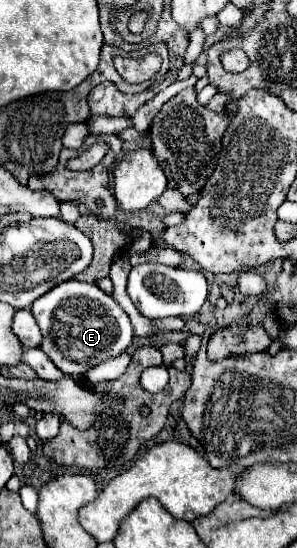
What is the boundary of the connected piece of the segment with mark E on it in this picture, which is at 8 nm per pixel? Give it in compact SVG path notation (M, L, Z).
M77 279L65 281L41 295L31 305L31 313L43 331L41 349L47 351L51 361L65 375L83 375L105 359L127 351L133 341L133 327L127 313L95 283L83 283Z

